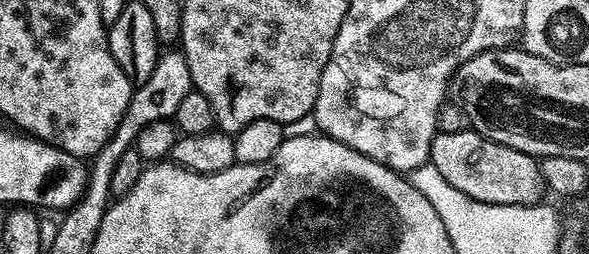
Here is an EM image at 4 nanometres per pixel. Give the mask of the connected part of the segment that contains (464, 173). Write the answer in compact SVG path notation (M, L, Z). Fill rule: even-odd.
M470 129L451 131L448 135L436 134L431 143L429 162L437 165L441 177L445 177L453 189L461 189L461 193L482 203L517 205L533 203L540 198L541 180L536 156L526 155L512 147L502 147Z

